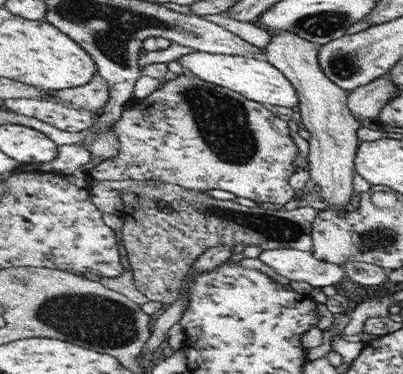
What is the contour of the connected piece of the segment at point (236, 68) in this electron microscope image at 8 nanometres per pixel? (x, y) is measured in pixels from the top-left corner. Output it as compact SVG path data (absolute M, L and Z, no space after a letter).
M195 51L178 58L177 61L182 64L185 71L198 76L200 80L206 80L206 82L212 82L212 84L242 93L242 96L249 97L250 100L258 101L260 104L290 109L296 106L299 107L300 102L293 83L284 75L281 69L263 58L256 59L255 57Z

